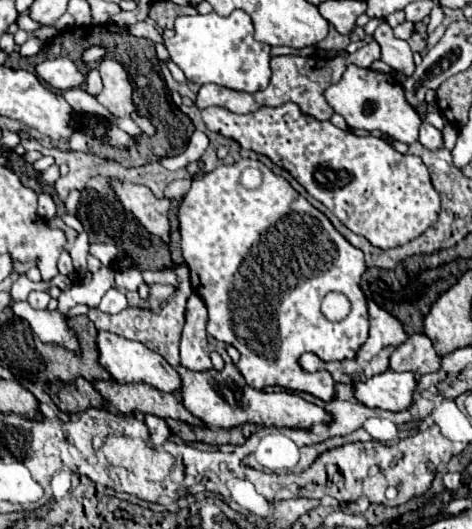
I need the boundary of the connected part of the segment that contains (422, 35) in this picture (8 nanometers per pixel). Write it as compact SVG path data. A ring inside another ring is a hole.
M425 17L423 21L417 21L417 23L415 23L415 33L413 33L411 39L407 41L407 43L411 45L411 51L413 51L413 53L423 53L423 51L425 51L425 45L427 45L427 33L425 33L427 23L429 23L427 17Z

